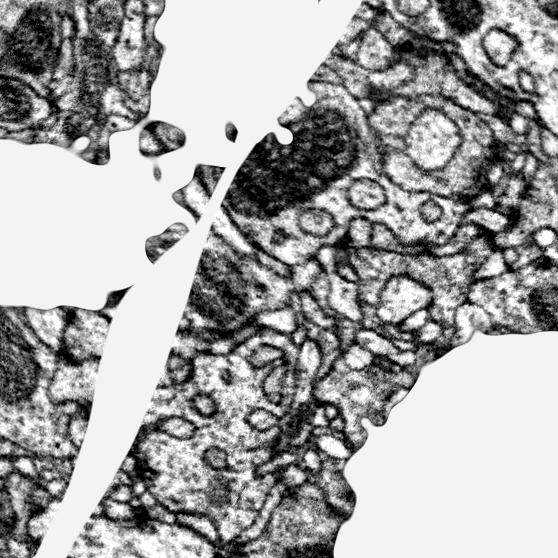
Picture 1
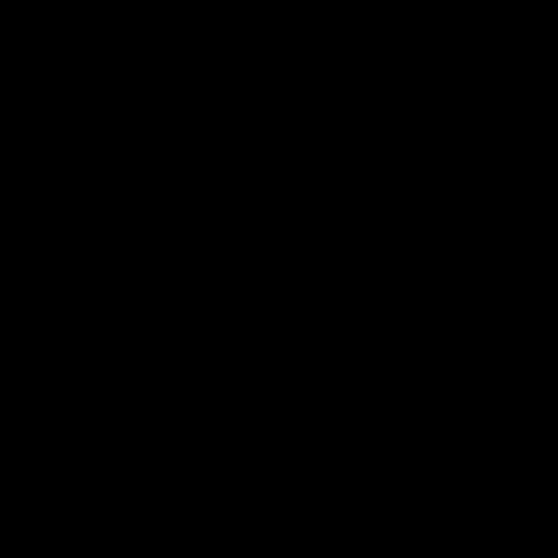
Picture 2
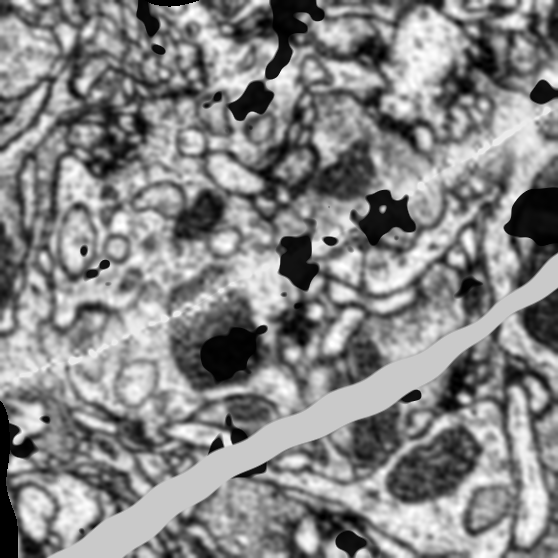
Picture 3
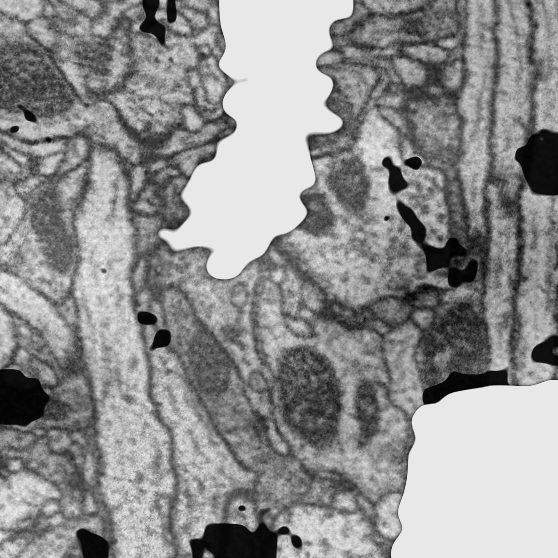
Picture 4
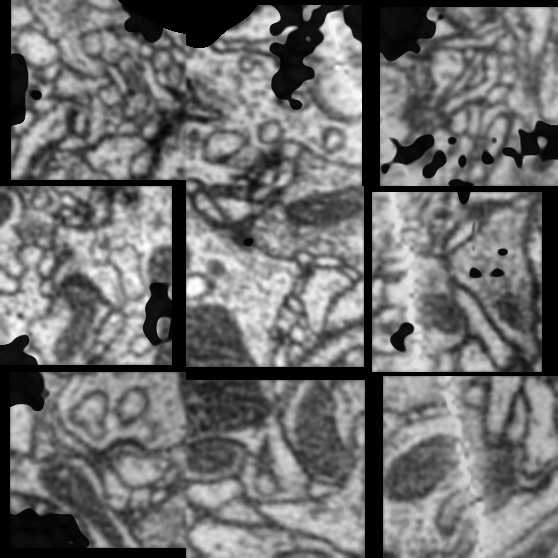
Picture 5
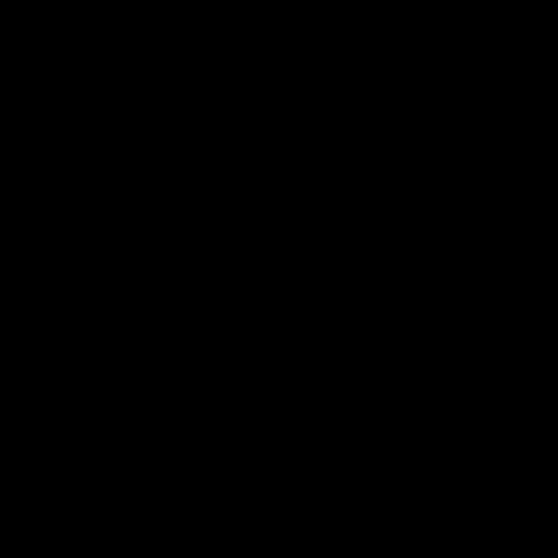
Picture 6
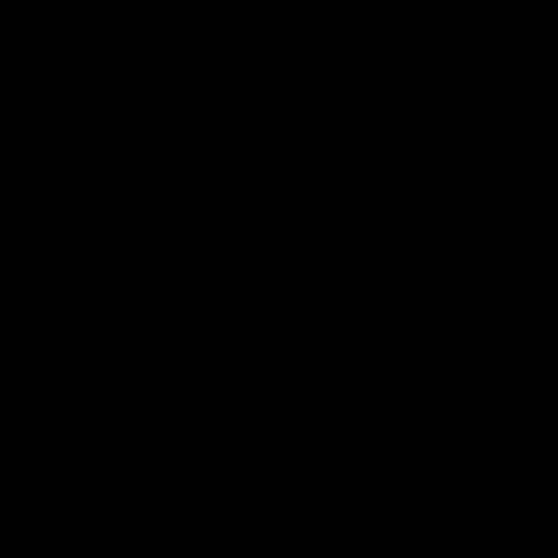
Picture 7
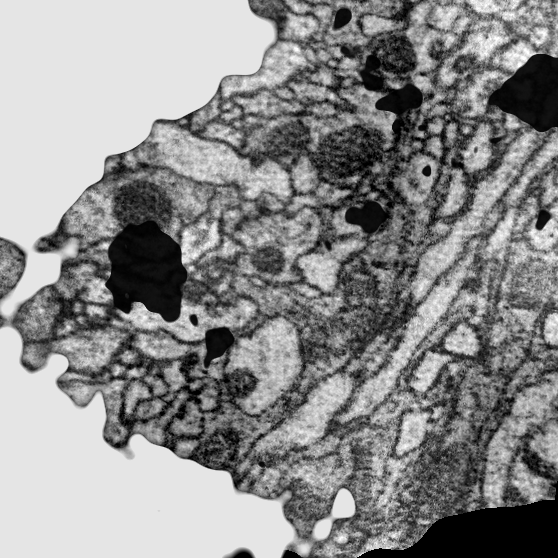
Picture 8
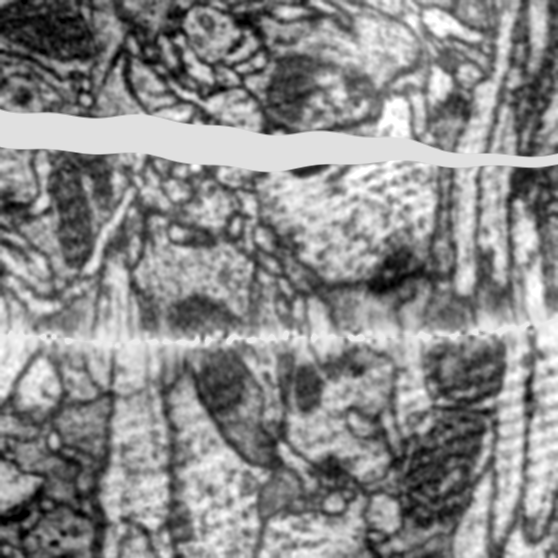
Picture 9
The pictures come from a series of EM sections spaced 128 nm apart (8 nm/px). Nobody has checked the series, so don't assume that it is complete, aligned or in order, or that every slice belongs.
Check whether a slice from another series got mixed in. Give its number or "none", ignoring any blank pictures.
8

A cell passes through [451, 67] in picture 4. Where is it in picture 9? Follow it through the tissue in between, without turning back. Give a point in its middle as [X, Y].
[468, 75]

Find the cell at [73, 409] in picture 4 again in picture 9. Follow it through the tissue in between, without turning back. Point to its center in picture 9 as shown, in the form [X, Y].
[84, 428]

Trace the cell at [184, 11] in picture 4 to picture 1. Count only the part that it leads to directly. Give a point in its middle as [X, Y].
[129, 54]

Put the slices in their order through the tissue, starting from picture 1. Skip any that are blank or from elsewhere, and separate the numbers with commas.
1, 3, 5, 9, 4

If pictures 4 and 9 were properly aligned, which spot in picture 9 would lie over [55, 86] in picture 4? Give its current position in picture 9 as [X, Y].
[72, 29]

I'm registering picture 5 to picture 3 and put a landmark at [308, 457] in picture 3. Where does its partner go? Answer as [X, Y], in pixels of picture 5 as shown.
[250, 474]

